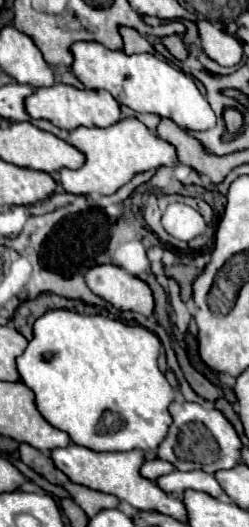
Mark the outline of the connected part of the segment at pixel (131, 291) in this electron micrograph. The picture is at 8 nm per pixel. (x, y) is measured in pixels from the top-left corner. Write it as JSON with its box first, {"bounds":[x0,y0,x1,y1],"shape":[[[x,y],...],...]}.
{"bounds":[86,265,154,317],"shape":[[[96,265],[86,271],[90,291],[112,303],[118,311],[134,311],[144,317],[152,315],[154,297],[150,287],[114,265]]]}

